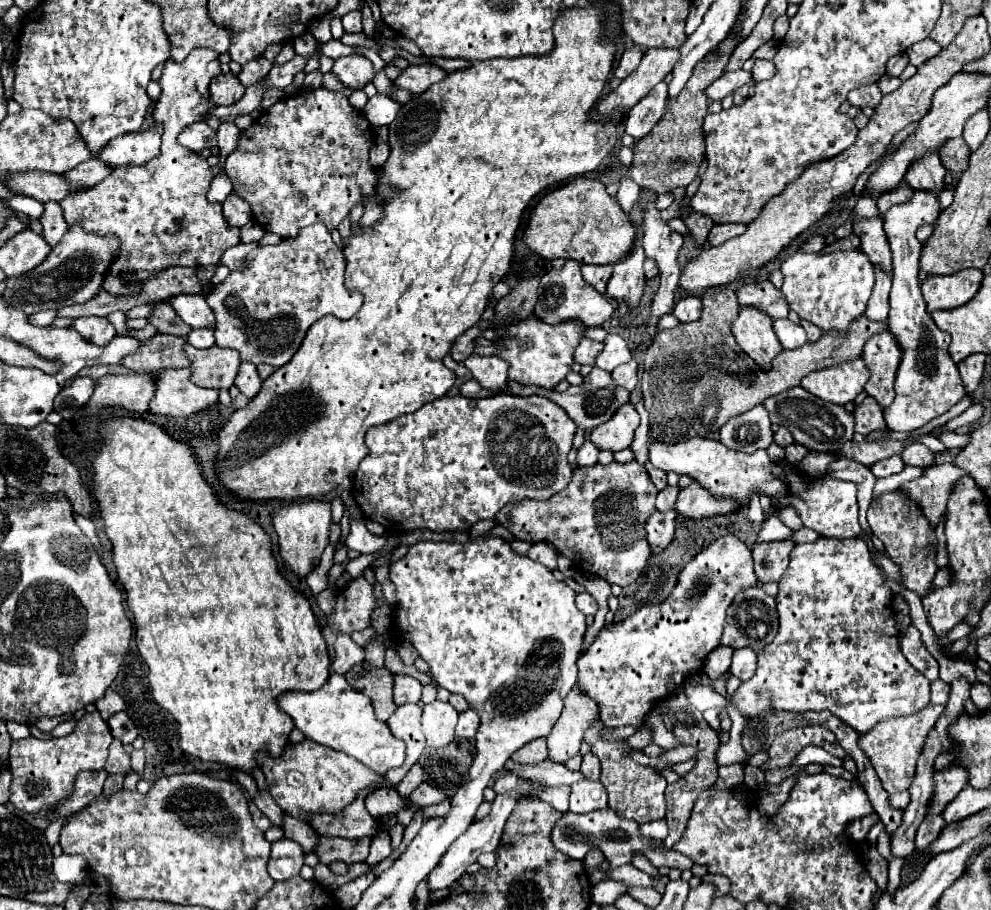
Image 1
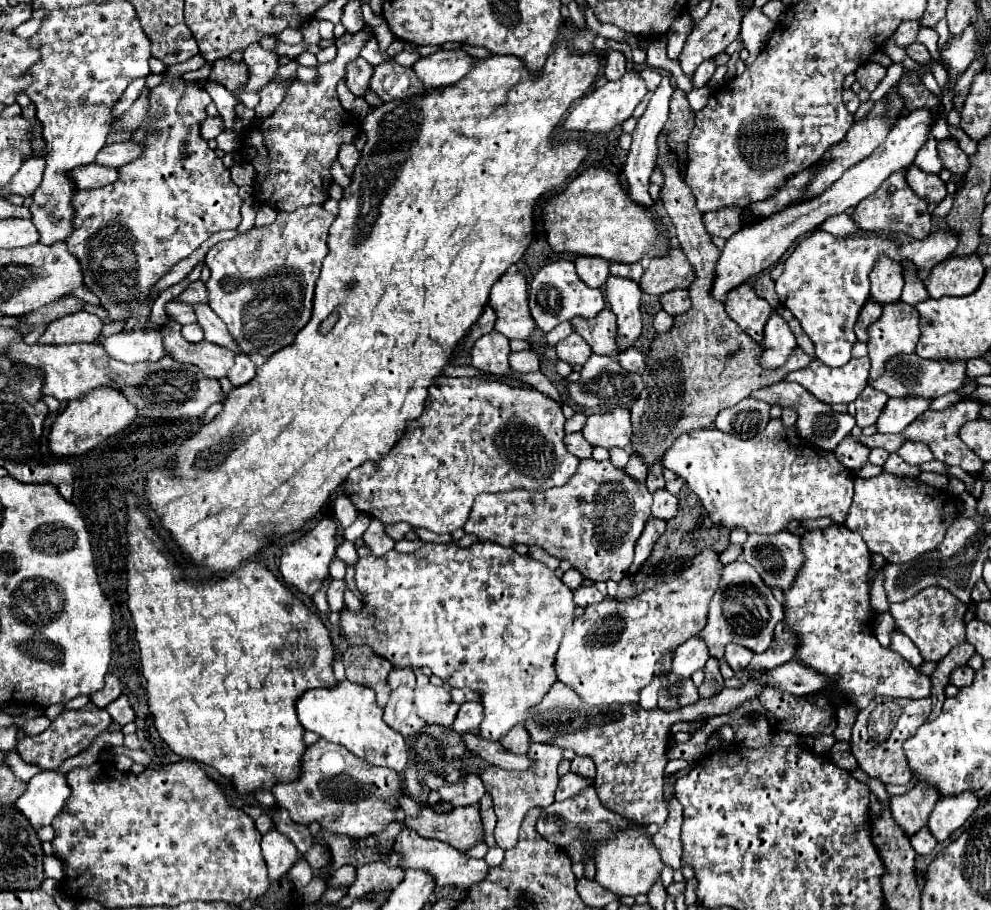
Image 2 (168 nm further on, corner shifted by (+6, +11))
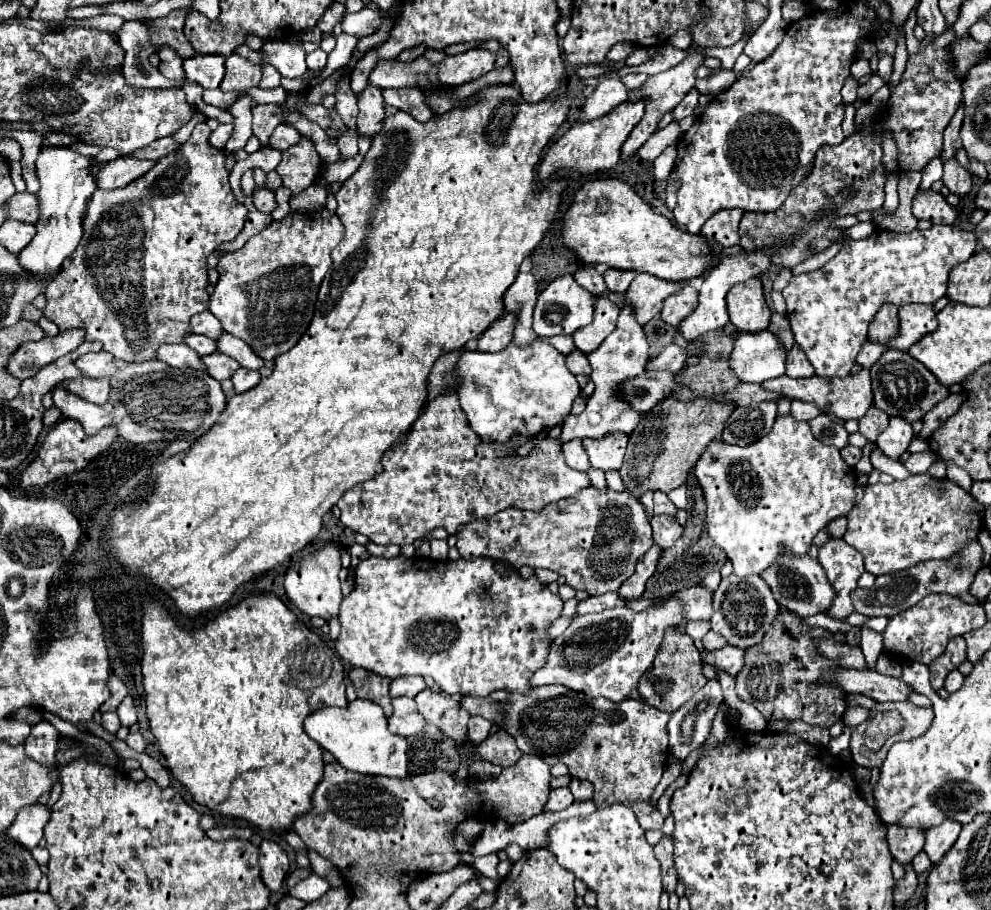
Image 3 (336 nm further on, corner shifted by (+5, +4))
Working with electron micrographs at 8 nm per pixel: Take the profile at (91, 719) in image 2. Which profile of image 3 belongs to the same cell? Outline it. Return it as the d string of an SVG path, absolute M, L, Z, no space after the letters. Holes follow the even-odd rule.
M106 712L106 714L102 714L102 726L104 726L108 732L116 734L116 732L118 732L118 728L120 728L118 714L116 714L116 712Z

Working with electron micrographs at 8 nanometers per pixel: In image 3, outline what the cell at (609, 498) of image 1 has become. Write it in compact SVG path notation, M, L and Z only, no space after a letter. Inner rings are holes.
M592 486L542 512L506 508L490 520L474 520L460 526L456 538L456 548L466 560L502 558L514 568L548 568L564 576L568 586L586 590L590 596L618 590L654 544L646 510L638 500L630 500L626 492L598 492Z

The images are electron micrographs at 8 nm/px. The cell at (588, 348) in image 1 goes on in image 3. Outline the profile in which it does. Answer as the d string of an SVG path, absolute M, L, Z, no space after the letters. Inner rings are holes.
M574 350L572 354L566 356L566 366L568 366L568 370L570 370L574 376L578 376L578 374L590 376L590 364L588 364L588 358L586 358L586 354L580 352L580 350Z

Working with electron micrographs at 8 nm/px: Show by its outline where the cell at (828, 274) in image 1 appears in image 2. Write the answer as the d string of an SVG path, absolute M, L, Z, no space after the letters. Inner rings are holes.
M813 231L801 239L793 253L783 263L783 275L775 281L775 291L783 307L787 307L803 325L815 343L815 357L829 367L841 367L851 359L851 345L855 343L853 325L865 301L869 299L869 273L877 255L887 253L895 261L911 259L917 265L917 275L927 277L929 269L945 261L957 239L953 233L937 231L927 239L911 239L905 233L883 231L881 235L861 235L861 237L835 237L825 231ZM887 235L893 235L895 241L887 241Z

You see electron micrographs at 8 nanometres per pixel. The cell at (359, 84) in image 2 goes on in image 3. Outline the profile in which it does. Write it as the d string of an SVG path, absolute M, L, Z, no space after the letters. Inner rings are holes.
M366 88L362 92L362 96L358 96L358 134L366 136L366 138L374 138L384 124L386 118L386 110L384 110L384 98L382 98L382 90L380 88Z

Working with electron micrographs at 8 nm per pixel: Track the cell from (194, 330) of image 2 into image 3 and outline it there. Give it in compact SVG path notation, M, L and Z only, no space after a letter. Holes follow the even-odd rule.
M190 334L190 338L186 338L186 344L192 350L196 350L200 356L208 356L208 354L216 352L216 342L206 336L200 336L200 334Z

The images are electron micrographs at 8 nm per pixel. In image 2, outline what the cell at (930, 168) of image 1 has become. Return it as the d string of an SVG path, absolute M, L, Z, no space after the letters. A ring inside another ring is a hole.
M917 165L907 167L907 183L909 187L923 197L929 203L939 203L945 199L947 191L945 191L945 183L941 181L941 177L937 173L925 173L921 171Z

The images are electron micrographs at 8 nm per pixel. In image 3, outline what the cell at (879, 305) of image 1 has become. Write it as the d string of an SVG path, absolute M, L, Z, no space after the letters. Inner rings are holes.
M870 340L862 346L862 352L858 354L858 364L862 366L862 368L870 368L870 366L874 366L876 364L876 360L880 358L880 354L882 354L884 350L882 348L878 348L878 344L870 344Z

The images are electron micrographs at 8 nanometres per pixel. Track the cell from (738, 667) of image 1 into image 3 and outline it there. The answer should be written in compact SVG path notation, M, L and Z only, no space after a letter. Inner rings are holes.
M724 646L714 652L708 652L708 650L702 652L702 660L706 664L710 664L730 676L736 676L742 670L742 656L744 656L744 650L734 648L734 646Z

